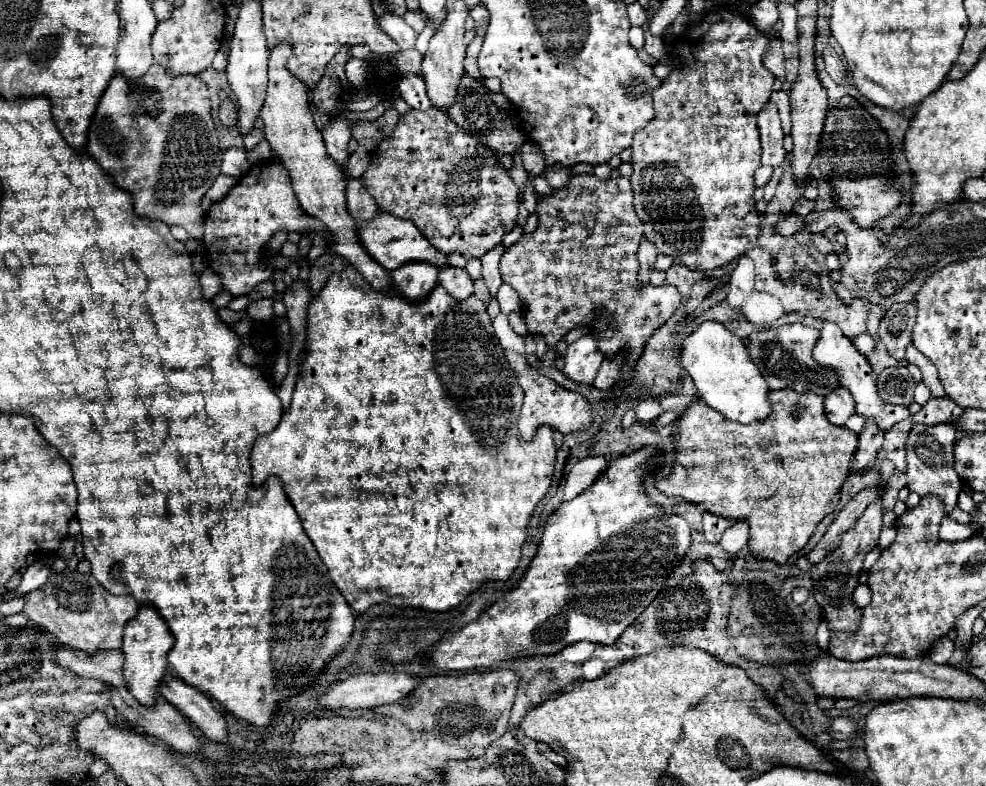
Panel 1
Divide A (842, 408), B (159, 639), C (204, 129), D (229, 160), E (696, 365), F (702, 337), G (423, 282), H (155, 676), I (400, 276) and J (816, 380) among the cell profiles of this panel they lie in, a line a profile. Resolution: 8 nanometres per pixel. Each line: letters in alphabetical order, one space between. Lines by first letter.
A
B H
C
D
E F
G I
J

